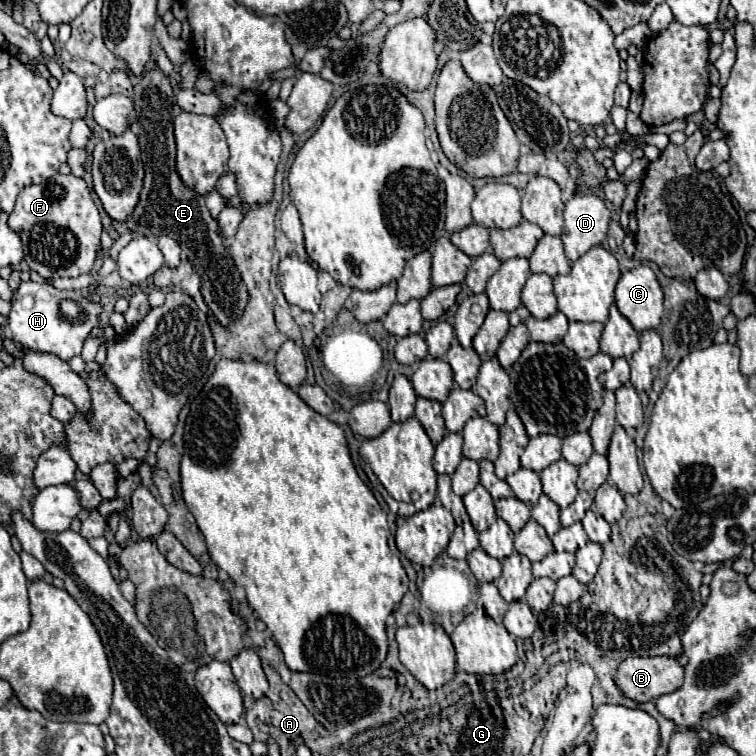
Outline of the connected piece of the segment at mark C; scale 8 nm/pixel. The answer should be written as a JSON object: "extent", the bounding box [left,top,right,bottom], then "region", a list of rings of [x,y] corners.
{"extent":[615,265,663,329],"region":[[[641,265],[621,275],[615,287],[615,305],[631,317],[631,325],[639,329],[657,329],[663,315],[663,291],[651,267]]]}

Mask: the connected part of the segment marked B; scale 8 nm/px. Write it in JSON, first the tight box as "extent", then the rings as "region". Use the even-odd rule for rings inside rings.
{"extent":[615,657,683,703],"region":[[[629,657],[619,665],[615,683],[635,703],[655,701],[683,683],[683,665],[673,657]]]}

